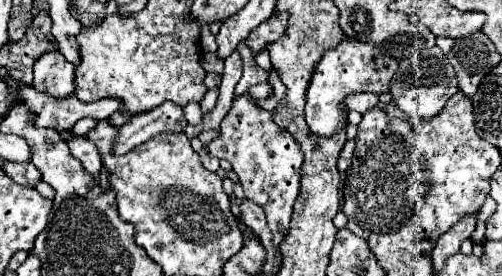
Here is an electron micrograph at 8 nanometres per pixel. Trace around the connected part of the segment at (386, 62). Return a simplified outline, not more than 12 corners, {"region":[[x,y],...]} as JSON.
{"region":[[344,37],[318,61],[306,123],[332,137],[350,93],[390,93],[398,59]]}

